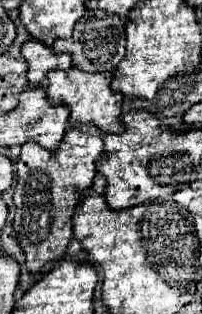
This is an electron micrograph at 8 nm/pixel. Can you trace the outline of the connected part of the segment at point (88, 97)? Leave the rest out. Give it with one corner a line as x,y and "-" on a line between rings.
69,68
69,70
51,70
47,74
47,80
49,80
49,86
47,86
49,100
53,104
63,102
69,106
69,110
71,110
69,124
71,126
93,122
95,126
99,126
99,130
103,134
121,134
125,130
125,126
121,122
123,94
111,90
111,74
107,74
107,72
89,74
79,68

